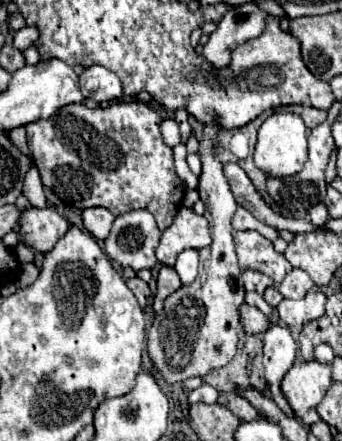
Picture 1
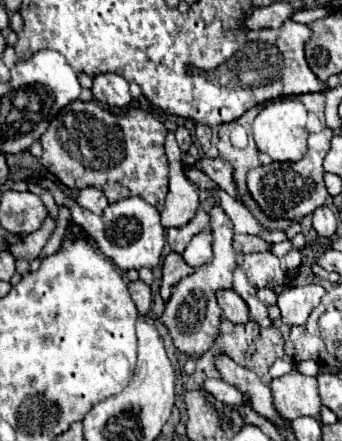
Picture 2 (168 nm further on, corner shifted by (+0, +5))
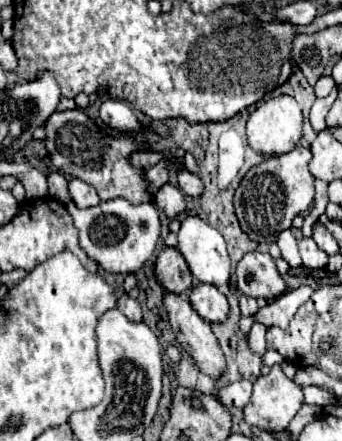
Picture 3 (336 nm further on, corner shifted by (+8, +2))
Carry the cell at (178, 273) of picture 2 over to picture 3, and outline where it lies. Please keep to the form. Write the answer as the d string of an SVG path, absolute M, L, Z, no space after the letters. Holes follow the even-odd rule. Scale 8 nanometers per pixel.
M164 247L156 259L156 279L166 293L186 295L192 289L192 273L182 257L182 253L174 247Z

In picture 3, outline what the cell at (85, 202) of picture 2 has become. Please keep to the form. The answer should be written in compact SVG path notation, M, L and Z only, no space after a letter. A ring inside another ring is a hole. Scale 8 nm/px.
M76 177L70 179L70 197L72 201L80 207L80 209L86 209L86 207L94 207L100 203L98 195L96 195L96 189Z

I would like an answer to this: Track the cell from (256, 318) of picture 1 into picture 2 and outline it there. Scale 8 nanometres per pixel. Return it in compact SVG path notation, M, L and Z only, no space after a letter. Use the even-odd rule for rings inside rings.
M218 290L216 292L218 306L222 310L222 316L234 324L246 324L250 320L246 302L232 290Z

